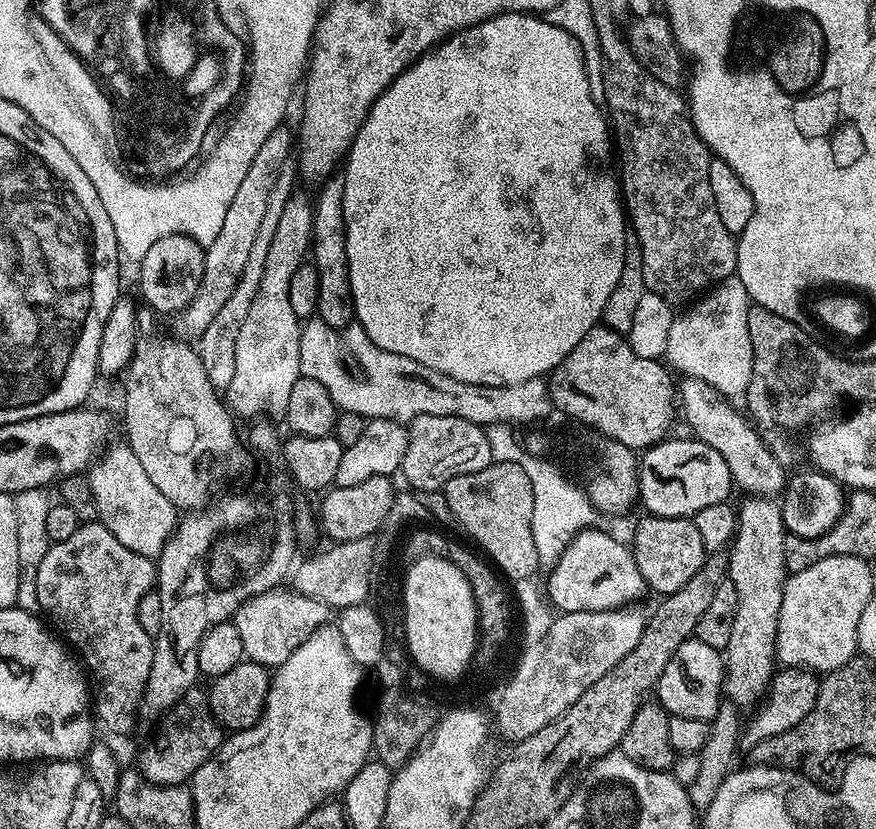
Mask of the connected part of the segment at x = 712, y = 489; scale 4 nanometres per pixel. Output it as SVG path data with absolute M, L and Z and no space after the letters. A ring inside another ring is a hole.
M665 438L643 451L638 462L639 503L651 516L689 519L708 506L725 503L734 490L725 458L701 440Z

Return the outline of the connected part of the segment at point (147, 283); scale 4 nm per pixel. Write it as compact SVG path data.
M167 236L158 238L150 250L146 250L146 258L139 261L140 292L144 295L143 303L153 313L168 312L175 314L184 309L194 298L200 285L204 269L204 248L191 236Z

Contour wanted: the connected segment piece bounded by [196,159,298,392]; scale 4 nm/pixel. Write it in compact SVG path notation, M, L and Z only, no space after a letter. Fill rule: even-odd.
M295 159L288 160L286 166L282 166L282 170L278 174L278 182L274 182L274 190L270 193L270 202L266 202L265 215L257 231L257 237L254 238L249 258L245 263L245 269L242 270L242 276L238 280L238 285L234 288L234 293L230 294L229 301L222 306L222 309L218 310L217 317L206 326L206 330L203 331L196 342L197 352L202 358L203 370L205 370L207 378L217 391L225 391L231 379L234 378L235 343L238 342L239 331L242 330L251 303L254 302L254 295L258 292L258 285L262 282L267 251L270 250L271 239L274 238L282 210L285 208L286 202L290 202L292 193L297 191L296 176L298 177L297 161Z

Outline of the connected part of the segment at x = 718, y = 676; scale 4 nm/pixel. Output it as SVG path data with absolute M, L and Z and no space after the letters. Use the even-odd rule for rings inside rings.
M698 639L687 640L674 650L674 658L666 662L662 678L654 689L655 699L668 711L669 716L678 718L698 718L712 721L718 714L722 697L725 695L726 660L721 649L706 646Z

